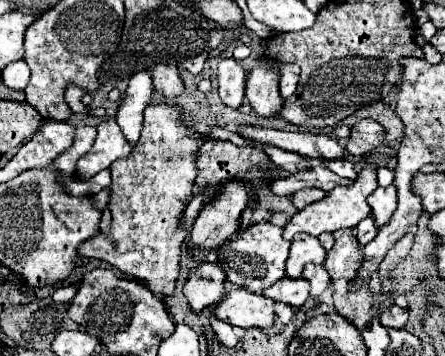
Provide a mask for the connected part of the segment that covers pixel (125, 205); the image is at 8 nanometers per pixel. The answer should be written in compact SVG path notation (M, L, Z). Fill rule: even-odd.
M167 104L147 106L143 130L133 152L125 160L111 164L109 210L115 218L111 230L85 240L77 248L79 256L99 258L133 278L147 280L149 290L157 296L173 294L179 276L181 242L185 240L179 220L193 194L193 180L197 176L193 156L201 144L203 136L199 132L189 134L185 130L179 108Z

